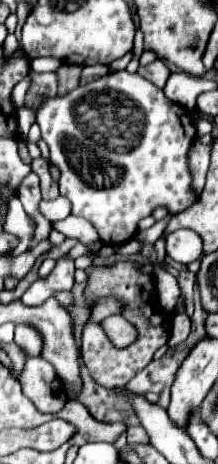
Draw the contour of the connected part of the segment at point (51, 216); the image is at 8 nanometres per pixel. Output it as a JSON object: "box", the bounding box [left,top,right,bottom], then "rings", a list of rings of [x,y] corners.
{"box":[40,196,72,222],"rings":[[[58,196],[58,198],[52,200],[52,202],[42,200],[42,202],[40,202],[40,212],[46,216],[46,220],[58,222],[58,220],[64,220],[66,216],[70,216],[72,204],[70,204],[70,200],[64,198],[64,196]]]}

